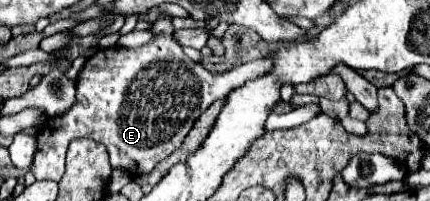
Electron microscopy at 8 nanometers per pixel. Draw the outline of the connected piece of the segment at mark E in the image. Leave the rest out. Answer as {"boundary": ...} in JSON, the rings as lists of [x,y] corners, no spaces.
{"boundary":[[[168,16],[156,20],[152,30],[156,38],[136,50],[108,48],[86,60],[76,78],[76,106],[64,116],[44,122],[44,128],[36,136],[38,152],[32,164],[36,180],[58,182],[62,178],[66,148],[74,138],[102,142],[112,156],[112,168],[124,168],[136,176],[150,172],[160,160],[182,148],[192,124],[214,100],[224,98],[232,88],[252,78],[270,74],[274,66],[272,58],[252,60],[224,72],[222,82],[186,58],[180,44],[172,40],[174,28]]]}

